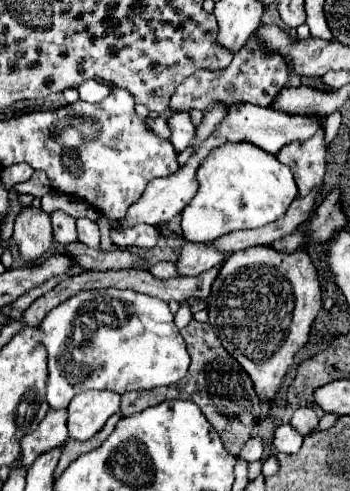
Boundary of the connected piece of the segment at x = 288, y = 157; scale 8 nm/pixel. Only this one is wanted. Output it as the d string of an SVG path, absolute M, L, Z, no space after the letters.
M321 124L310 140L290 142L276 154L282 164L288 164L292 168L298 186L298 196L308 196L314 188L322 186L326 174L326 153L327 145Z

